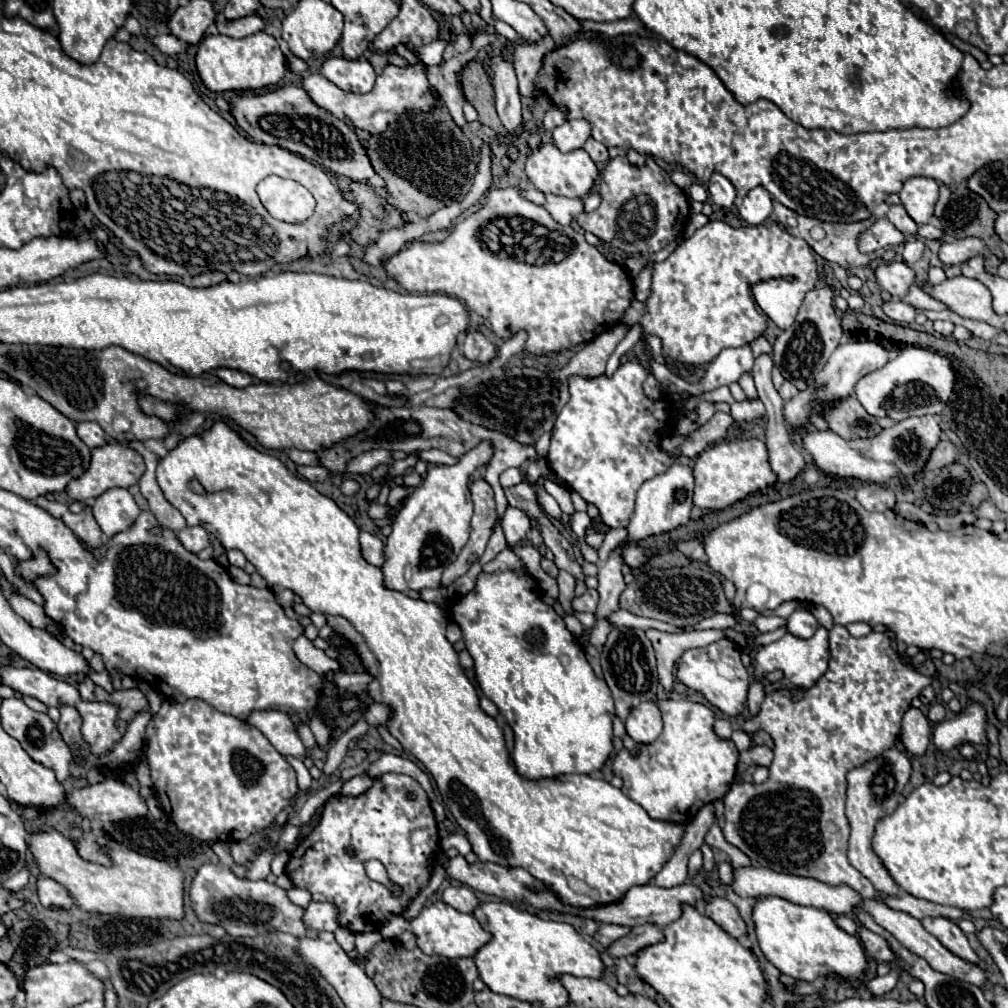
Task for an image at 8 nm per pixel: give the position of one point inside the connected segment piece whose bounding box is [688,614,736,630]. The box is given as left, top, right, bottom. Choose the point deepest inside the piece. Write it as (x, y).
(722, 621)

